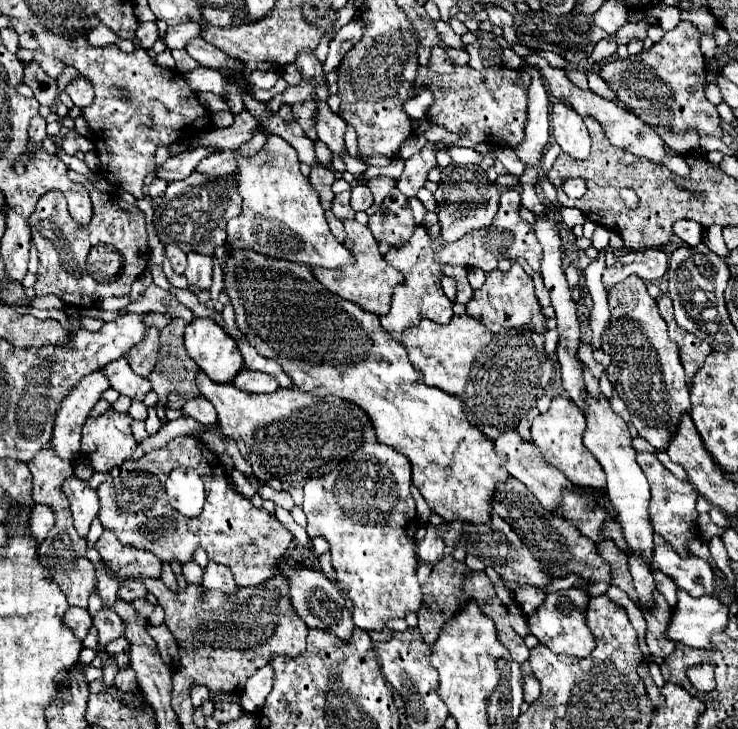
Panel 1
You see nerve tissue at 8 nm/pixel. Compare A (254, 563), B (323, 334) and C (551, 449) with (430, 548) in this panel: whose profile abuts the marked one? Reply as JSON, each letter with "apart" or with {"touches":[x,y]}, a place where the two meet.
{"A":"apart","B":{"touches":[440,516]},"C":"apart"}

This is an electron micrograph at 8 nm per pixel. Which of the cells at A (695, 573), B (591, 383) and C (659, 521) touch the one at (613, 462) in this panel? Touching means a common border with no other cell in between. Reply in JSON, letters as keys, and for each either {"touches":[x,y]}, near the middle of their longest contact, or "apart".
{"A":{"touches":[651,554]},"B":{"touches":[592,394]},"C":{"touches":[649,491]}}

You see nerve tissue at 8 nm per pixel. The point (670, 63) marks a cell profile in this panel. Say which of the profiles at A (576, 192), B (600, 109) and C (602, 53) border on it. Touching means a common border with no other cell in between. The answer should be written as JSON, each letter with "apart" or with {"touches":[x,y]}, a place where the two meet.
{"A":"apart","B":{"touches":[640,119]},"C":{"touches":[608,60]}}

